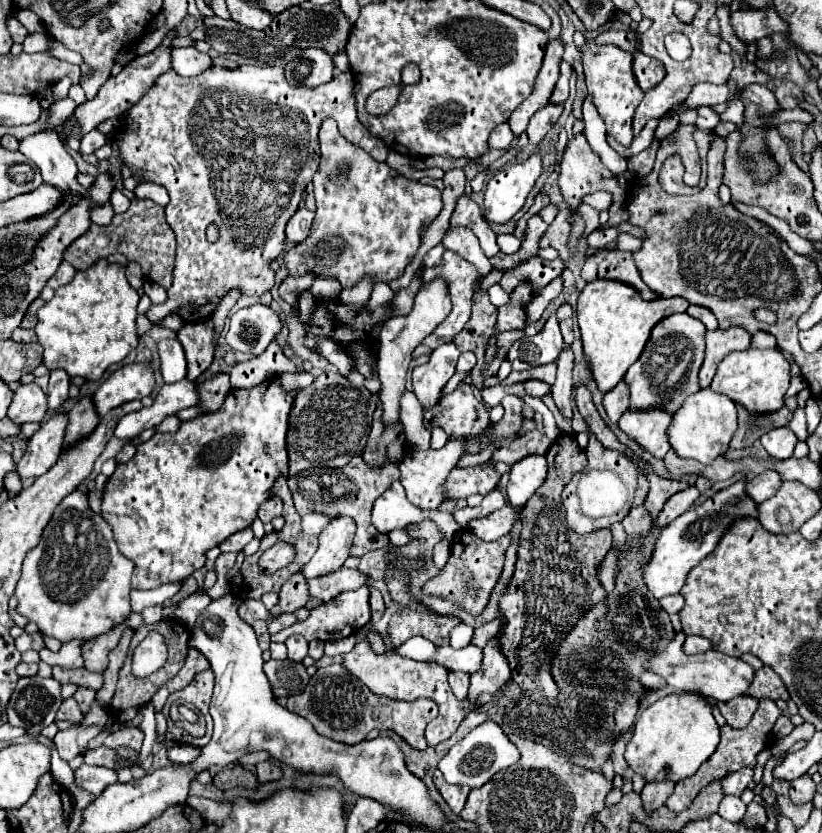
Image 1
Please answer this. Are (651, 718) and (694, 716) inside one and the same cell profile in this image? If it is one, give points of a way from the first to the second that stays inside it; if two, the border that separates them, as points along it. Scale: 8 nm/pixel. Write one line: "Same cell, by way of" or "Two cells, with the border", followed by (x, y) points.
Same cell, by way of (672, 722)

